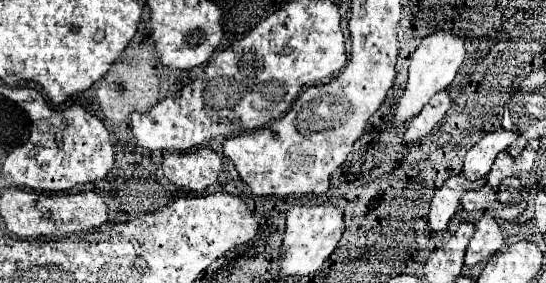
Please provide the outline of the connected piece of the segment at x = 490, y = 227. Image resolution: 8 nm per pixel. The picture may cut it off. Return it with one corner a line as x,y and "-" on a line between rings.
484,215
476,223
476,233
468,243
464,265
474,267
478,263
484,263
494,253
498,253
502,245
504,245
504,239
502,239
502,231
500,231
496,219
492,215

